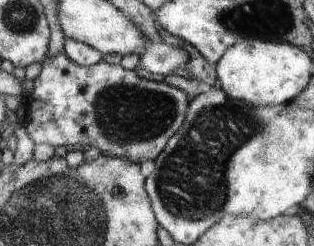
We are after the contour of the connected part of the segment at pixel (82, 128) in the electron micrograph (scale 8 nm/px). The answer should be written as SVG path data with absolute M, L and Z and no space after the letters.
M63 51L46 57L41 65L40 74L33 79L33 93L24 101L26 118L21 119L28 137L35 144L50 144L55 148L58 145L88 145L100 149L104 156L125 158L140 165L150 159L157 159L170 137L180 131L185 123L184 115L186 107L189 107L188 95L166 82L141 77L135 70L126 70L121 64L112 65L102 61L93 66L81 66L70 61Z

